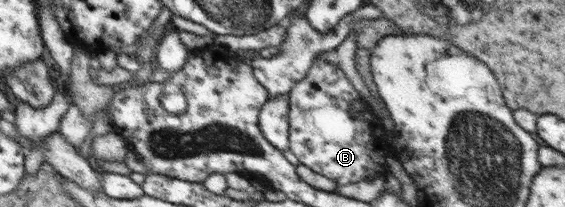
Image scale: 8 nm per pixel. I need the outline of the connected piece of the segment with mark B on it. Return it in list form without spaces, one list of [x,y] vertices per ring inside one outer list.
[[[317,57],[307,75],[288,93],[289,150],[301,165],[337,183],[348,185],[371,180],[387,171],[374,129],[378,116],[336,65]]]

